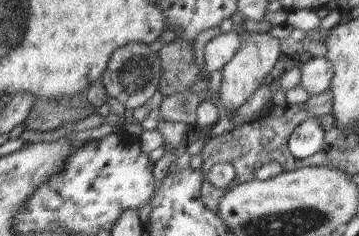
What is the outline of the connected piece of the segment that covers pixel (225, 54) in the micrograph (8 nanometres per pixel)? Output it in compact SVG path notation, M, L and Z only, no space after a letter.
M236 31L223 33L206 43L203 50L205 57L204 72L210 73L220 69L235 55L239 49L242 39Z

